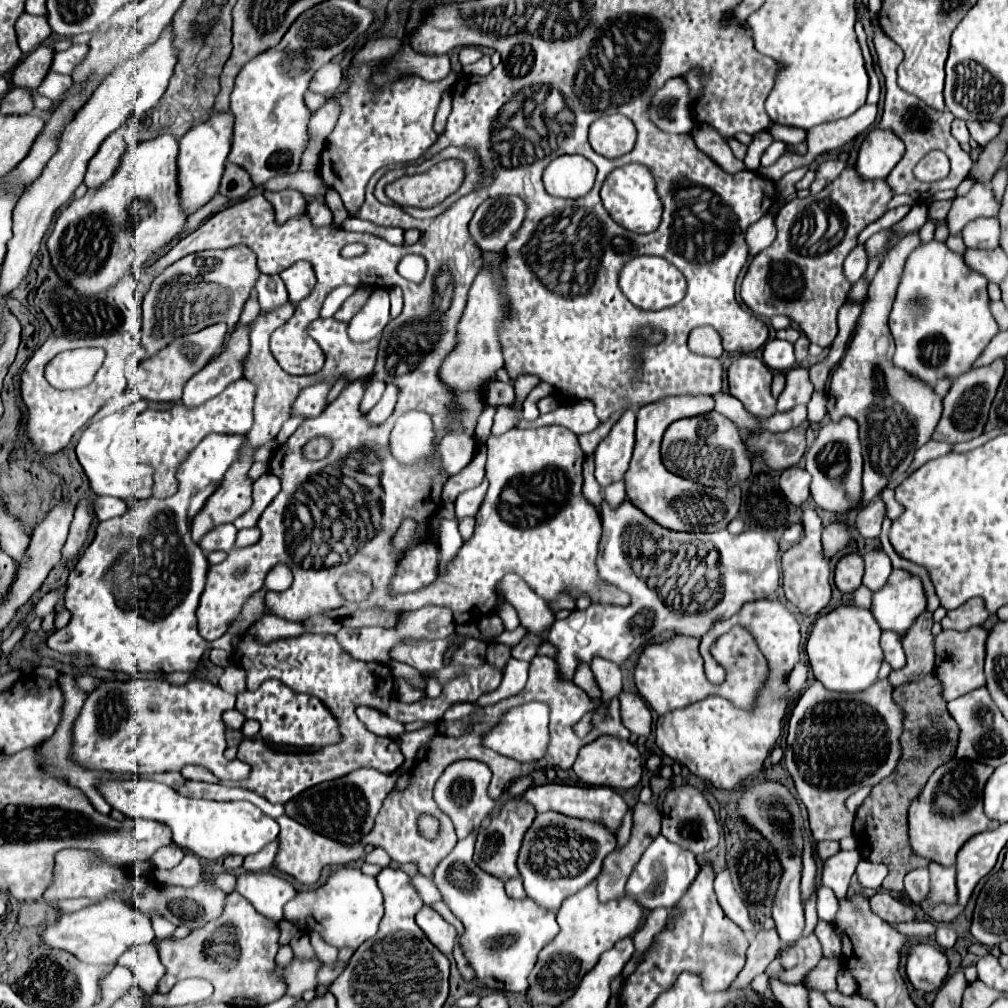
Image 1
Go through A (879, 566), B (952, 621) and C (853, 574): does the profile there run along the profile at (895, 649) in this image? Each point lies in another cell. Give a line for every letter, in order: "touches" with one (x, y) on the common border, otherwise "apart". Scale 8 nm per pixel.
A: apart
B: apart
C: apart

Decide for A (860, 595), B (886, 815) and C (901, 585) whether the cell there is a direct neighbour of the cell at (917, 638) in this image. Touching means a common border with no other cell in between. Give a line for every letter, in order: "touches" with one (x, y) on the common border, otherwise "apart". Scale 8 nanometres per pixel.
A: apart
B: touches (913, 680)
C: touches (913, 622)

